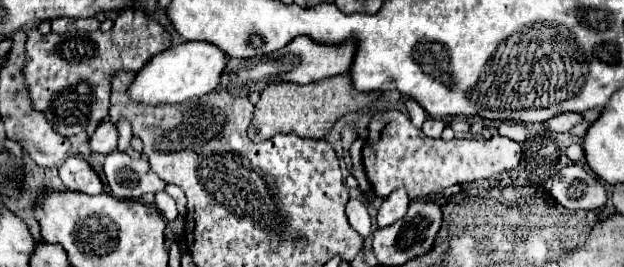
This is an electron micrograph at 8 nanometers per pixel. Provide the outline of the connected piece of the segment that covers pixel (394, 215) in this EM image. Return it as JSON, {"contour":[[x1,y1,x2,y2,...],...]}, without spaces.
{"contour":[[402,188,394,190,388,198,382,200,382,204,378,208,378,226,384,228,384,226,390,226,396,220,404,218,408,206,410,206,410,196,406,194,406,190,402,190]]}

